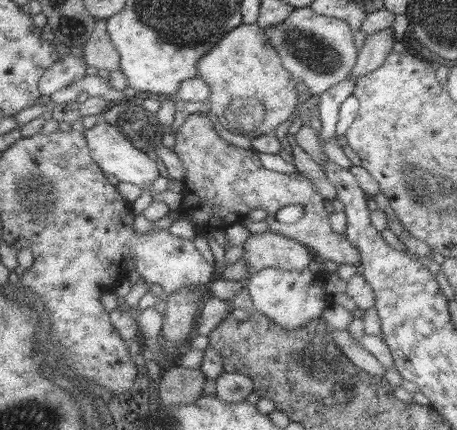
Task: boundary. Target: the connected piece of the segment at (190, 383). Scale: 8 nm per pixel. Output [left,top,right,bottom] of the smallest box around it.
[159,366,207,405]

